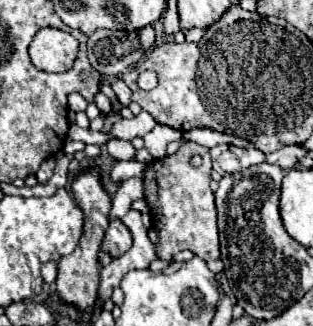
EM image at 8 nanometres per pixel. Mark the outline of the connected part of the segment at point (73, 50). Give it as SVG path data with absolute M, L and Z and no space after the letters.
M42 28L36 32L30 48L30 60L44 72L66 72L78 54L78 40L58 28Z

